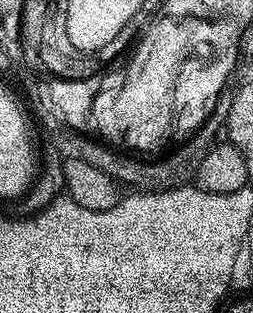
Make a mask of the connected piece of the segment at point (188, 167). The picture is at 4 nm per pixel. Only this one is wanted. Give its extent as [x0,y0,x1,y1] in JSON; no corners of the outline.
[78,114,218,193]

